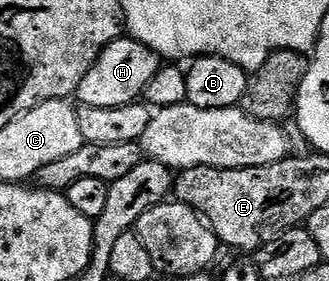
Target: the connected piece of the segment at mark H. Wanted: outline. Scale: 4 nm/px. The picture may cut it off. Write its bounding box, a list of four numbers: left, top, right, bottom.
[75,35,158,107]

